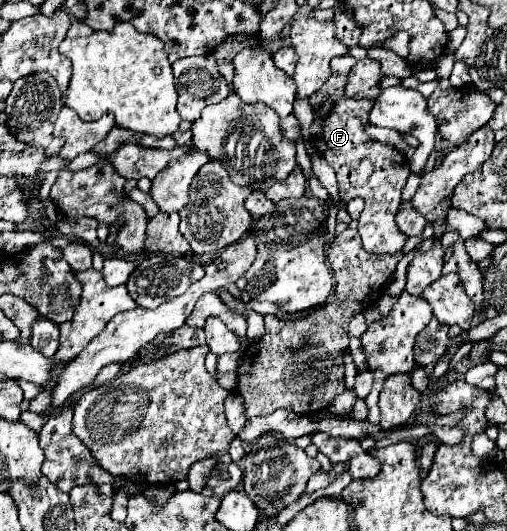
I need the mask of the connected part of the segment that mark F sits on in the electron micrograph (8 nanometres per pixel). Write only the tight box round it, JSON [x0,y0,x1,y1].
[311,56,409,254]

